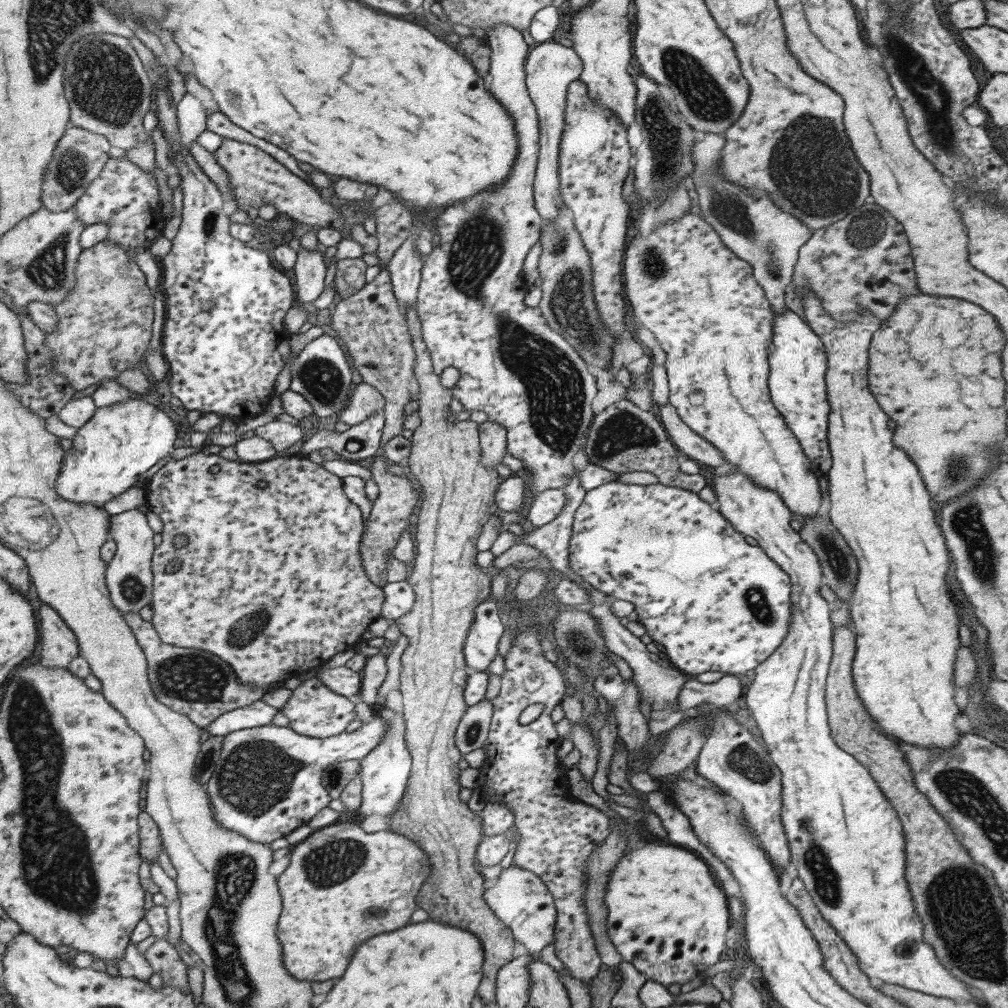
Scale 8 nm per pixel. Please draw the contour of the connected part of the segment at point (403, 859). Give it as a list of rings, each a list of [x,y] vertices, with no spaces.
[[[333,823],[333,825],[317,829],[307,836],[305,840],[291,846],[290,853],[289,866],[285,868],[285,872],[276,878],[277,886],[279,886],[279,894],[281,894],[281,900],[283,900],[283,910],[281,910],[279,924],[277,924],[277,938],[281,940],[285,970],[291,976],[295,976],[297,980],[317,980],[317,982],[323,982],[323,980],[329,980],[329,978],[339,978],[343,974],[345,966],[349,964],[349,960],[351,960],[357,944],[361,944],[363,940],[375,936],[377,932],[389,932],[393,928],[401,928],[409,924],[411,914],[417,909],[417,892],[419,892],[421,884],[425,882],[425,879],[432,872],[428,855],[422,852],[414,842],[402,836],[401,833],[395,833],[387,829],[367,833],[363,832],[363,829],[358,824],[353,823]]]

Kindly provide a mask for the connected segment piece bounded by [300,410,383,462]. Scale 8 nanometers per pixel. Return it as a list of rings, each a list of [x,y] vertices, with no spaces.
[[[383,410],[373,412],[361,423],[351,426],[345,432],[320,431],[301,442],[300,456],[310,451],[329,448],[349,462],[360,462],[375,454],[379,447],[383,427]]]

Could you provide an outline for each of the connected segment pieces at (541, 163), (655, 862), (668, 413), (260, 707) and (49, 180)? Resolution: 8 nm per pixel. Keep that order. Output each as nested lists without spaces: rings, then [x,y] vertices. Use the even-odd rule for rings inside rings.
[[[555,39],[539,43],[525,56],[524,83],[529,98],[538,116],[538,151],[533,175],[533,202],[542,222],[553,221],[559,207],[564,206],[559,193],[557,158],[559,141],[563,132],[566,88],[572,80],[579,78],[582,62],[571,47],[562,46]]]
[[[641,842],[634,849],[629,850],[627,854],[621,856],[620,860],[617,860],[617,863],[606,874],[606,878],[607,883],[605,883],[605,891],[603,891],[603,903],[607,910],[605,934],[613,942],[613,950],[621,956],[620,960],[629,962],[639,974],[645,977],[646,981],[657,982],[664,987],[669,984],[685,984],[696,977],[702,978],[703,971],[718,961],[726,948],[725,937],[731,932],[727,902],[725,902],[727,897],[721,887],[715,886],[707,866],[701,860],[697,860],[691,852],[687,852],[686,848],[681,850],[681,848],[675,848],[675,844],[666,842]]]
[[[659,404],[659,421],[667,437],[689,459],[710,467],[725,466],[721,451],[717,450],[703,437],[693,433],[679,418],[671,404]]]
[[[259,699],[247,706],[220,714],[211,724],[200,728],[199,732],[201,735],[207,731],[209,736],[219,736],[243,730],[243,728],[269,725],[269,722],[273,720],[273,716],[277,714],[277,711],[278,709],[263,703]]]
[[[68,125],[61,138],[55,144],[52,160],[47,164],[47,172],[41,182],[41,206],[49,212],[63,212],[74,206],[89,183],[97,178],[109,157],[110,144],[103,135],[98,135],[84,128]]]

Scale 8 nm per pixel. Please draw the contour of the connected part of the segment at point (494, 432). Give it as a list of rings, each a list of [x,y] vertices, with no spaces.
[[[483,422],[479,424],[479,449],[481,449],[481,465],[495,469],[501,463],[506,452],[506,431],[501,424]]]

